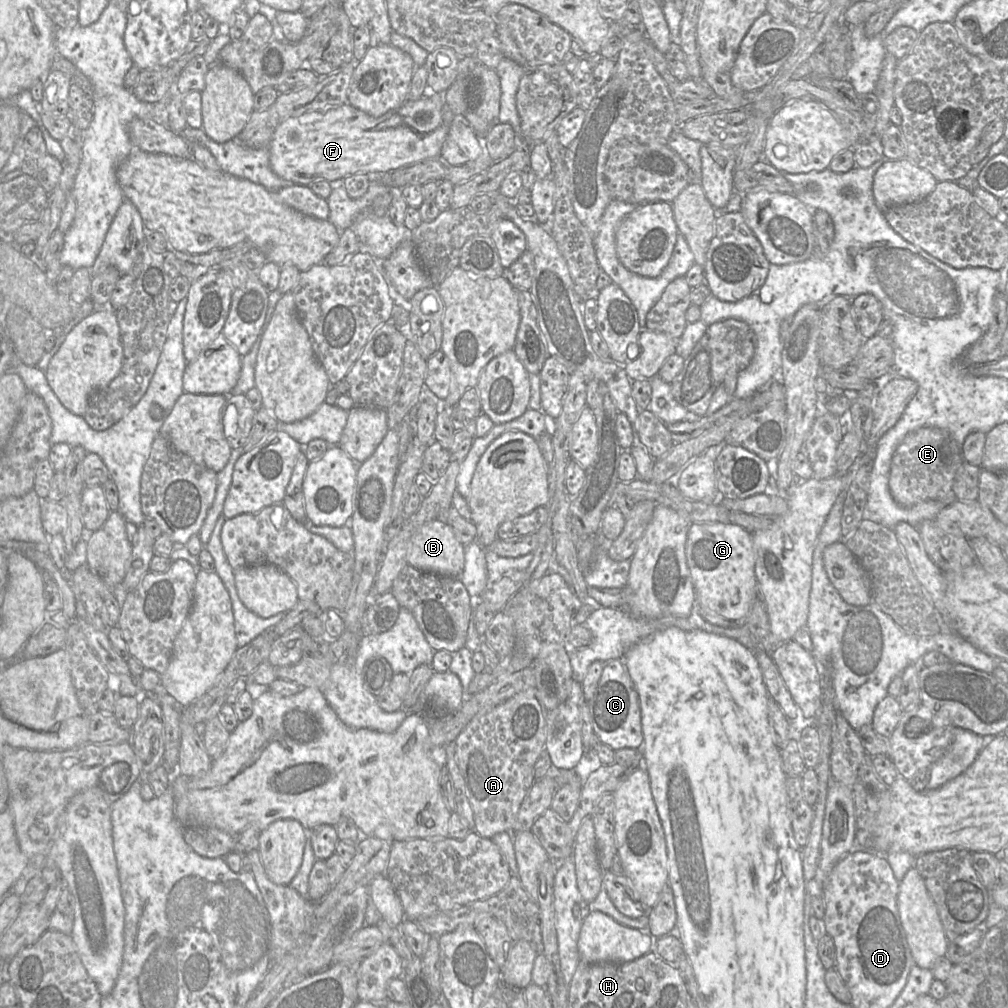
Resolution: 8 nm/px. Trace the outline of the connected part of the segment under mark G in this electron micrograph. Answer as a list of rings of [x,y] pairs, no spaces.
[[[692,523],[688,529],[685,554],[696,605],[730,621],[743,621],[757,588],[752,533],[733,523]]]

